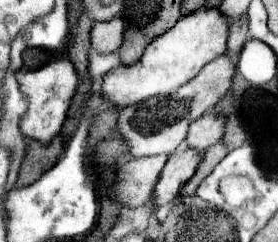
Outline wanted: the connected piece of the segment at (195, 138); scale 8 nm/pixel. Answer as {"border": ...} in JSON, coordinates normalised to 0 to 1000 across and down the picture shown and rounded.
{"border":[[[766,459],[737,467],[709,500],[694,500],[694,517],[680,525],[665,599],[687,616],[709,616],[709,624],[737,624],[745,607],[759,607],[802,574],[809,508],[817,508],[809,475],[788,475]]]}

